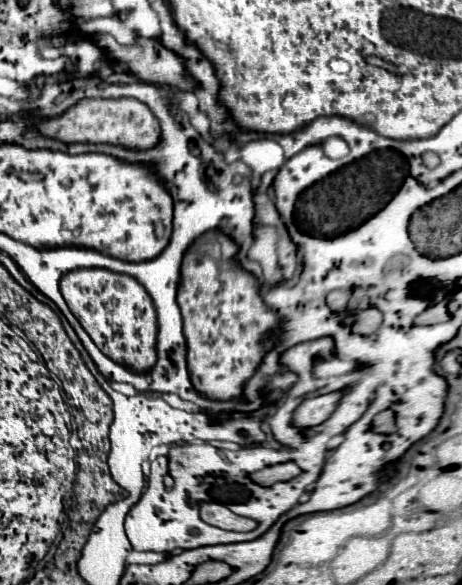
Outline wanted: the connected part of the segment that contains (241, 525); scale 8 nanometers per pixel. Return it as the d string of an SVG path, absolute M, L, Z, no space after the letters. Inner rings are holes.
M203 502L199 506L201 510L201 520L217 526L221 530L233 530L233 532L251 532L257 528L257 522L251 518L243 518L233 514L227 506L217 504L217 502Z

